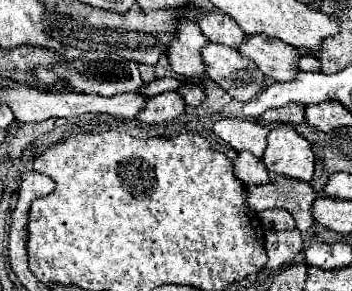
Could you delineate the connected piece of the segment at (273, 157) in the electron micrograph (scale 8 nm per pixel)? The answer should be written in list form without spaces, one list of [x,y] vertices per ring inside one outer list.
[[[275,126],[267,136],[267,148],[263,162],[269,172],[295,180],[309,182],[313,176],[313,152],[311,144],[299,136],[293,126]]]

